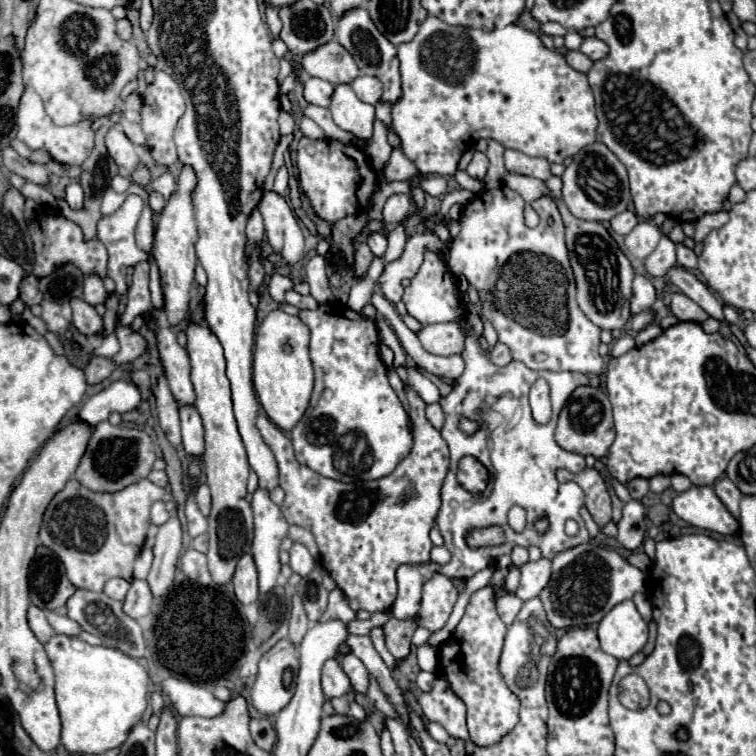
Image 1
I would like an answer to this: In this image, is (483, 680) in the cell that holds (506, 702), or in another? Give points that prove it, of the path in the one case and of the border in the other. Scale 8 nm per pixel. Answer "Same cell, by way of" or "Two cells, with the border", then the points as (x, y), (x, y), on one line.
Same cell, by way of (496, 682)

